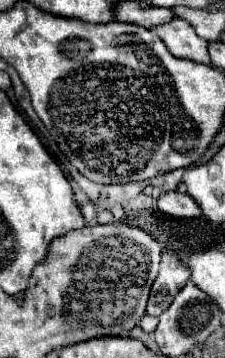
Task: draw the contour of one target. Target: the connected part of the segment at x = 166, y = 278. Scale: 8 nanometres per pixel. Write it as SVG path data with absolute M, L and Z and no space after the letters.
M162 249L160 271L158 277L154 279L148 299L148 315L154 317L162 315L172 305L174 297L178 295L182 285L186 285L188 279L190 279L190 269L182 263L182 259L176 253Z

